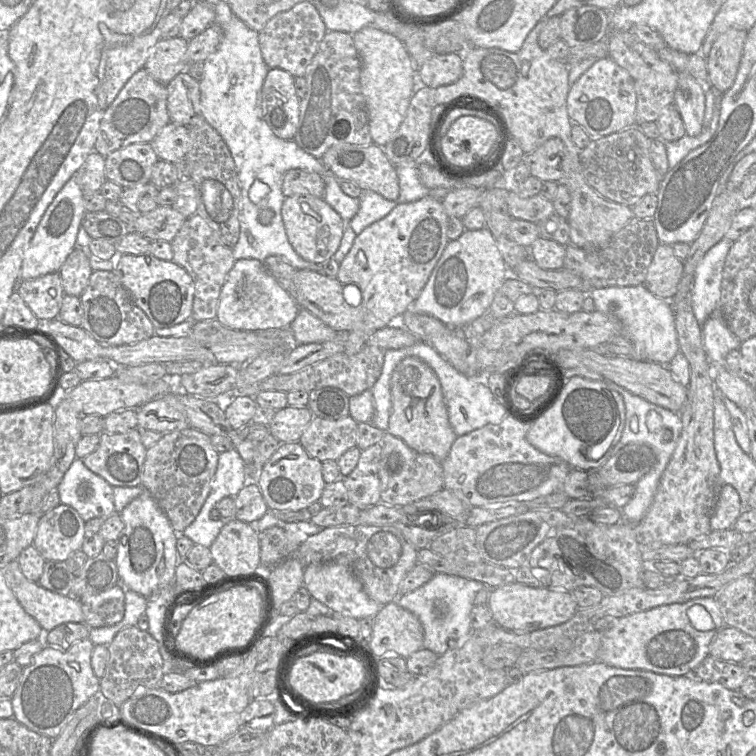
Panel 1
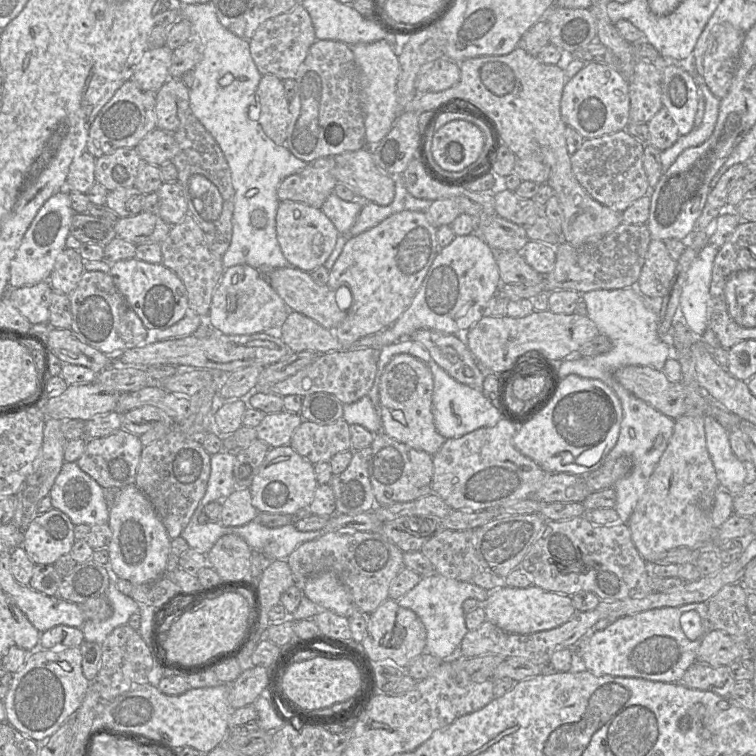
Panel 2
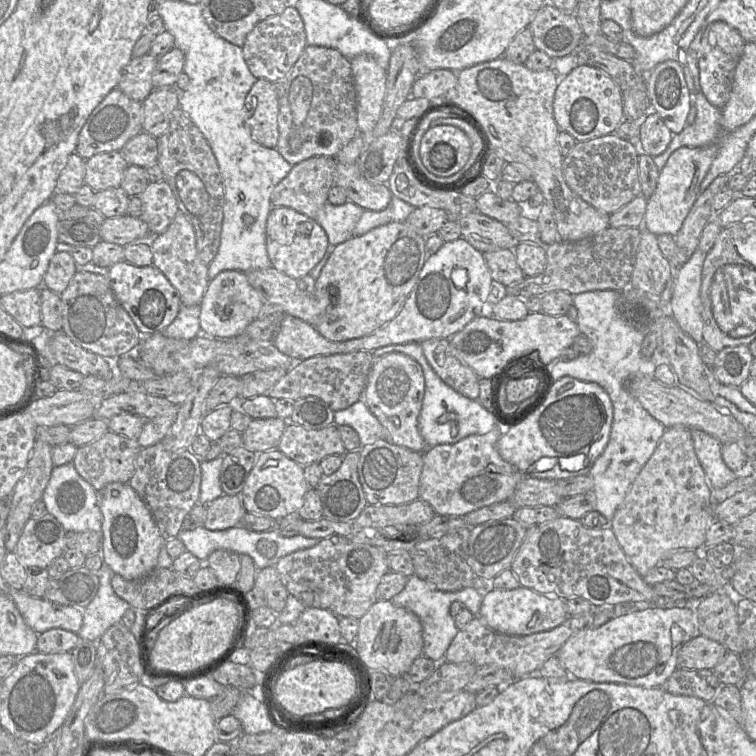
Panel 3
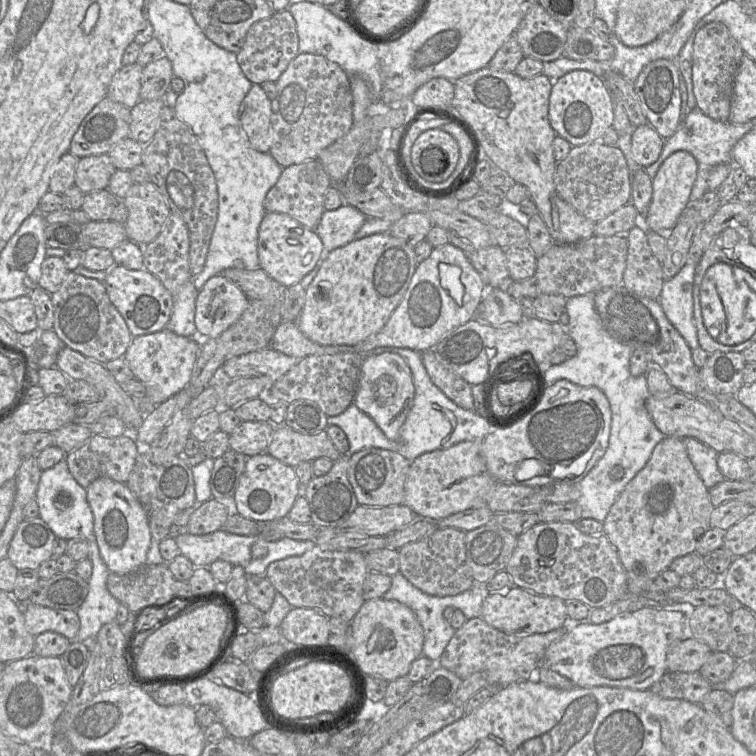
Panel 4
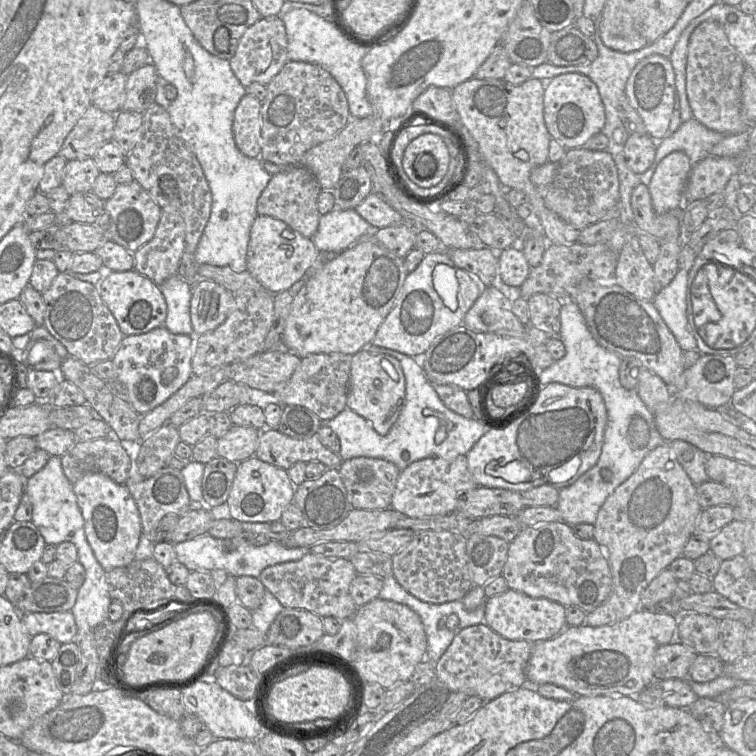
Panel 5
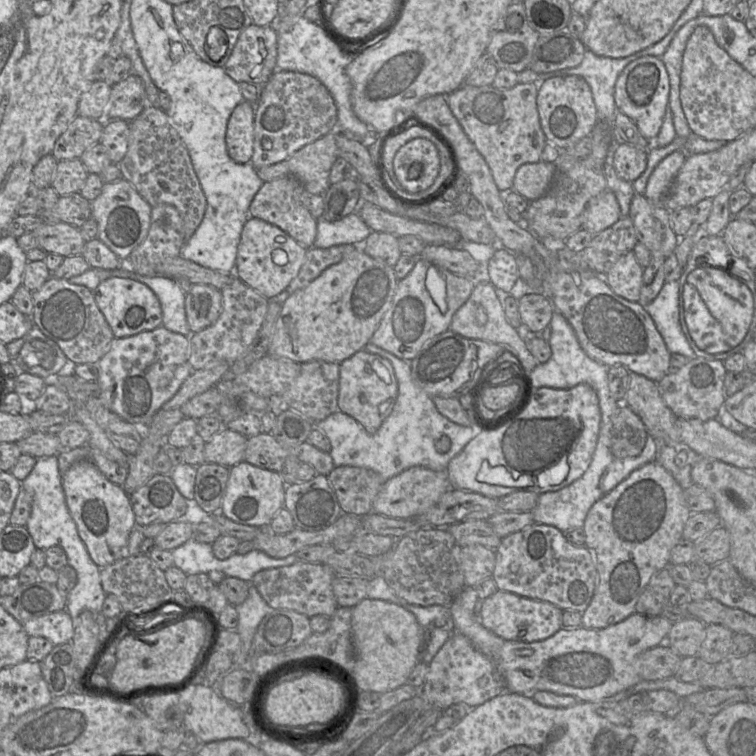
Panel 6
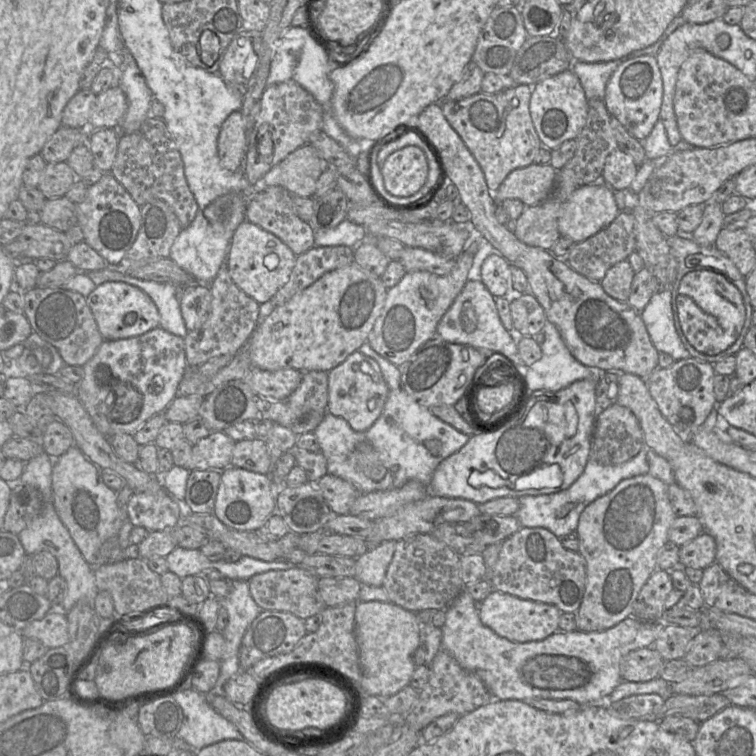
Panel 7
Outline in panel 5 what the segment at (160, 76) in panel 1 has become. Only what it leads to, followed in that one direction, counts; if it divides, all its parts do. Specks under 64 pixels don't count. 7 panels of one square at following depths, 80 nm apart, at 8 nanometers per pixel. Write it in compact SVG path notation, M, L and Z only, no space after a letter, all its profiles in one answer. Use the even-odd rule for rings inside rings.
M123 72L108 74L92 95L92 106L102 111L117 114L126 99L126 81L128 75Z

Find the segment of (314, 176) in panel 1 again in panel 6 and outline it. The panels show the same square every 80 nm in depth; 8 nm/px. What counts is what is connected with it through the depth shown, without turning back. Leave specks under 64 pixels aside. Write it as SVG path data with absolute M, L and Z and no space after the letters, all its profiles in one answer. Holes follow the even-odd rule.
M283 176L265 182L250 204L250 218L258 218L277 226L309 249L313 246L317 232L317 219L310 213L310 196L303 183L294 176Z

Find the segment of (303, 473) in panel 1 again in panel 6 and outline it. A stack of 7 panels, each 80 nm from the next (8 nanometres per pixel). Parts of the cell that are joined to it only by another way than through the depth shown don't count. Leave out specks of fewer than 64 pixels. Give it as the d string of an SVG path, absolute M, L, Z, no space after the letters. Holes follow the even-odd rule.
M243 460L230 467L226 492L221 503L223 513L230 520L240 524L267 526L284 507L286 486L280 472L261 468Z

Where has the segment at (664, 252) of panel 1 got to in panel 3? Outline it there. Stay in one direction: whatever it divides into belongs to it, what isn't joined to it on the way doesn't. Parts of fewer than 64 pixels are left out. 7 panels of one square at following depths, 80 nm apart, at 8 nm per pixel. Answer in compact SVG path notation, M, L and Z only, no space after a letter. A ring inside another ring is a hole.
M644 228L640 229L640 244L629 287L649 297L659 298L673 276L673 267L662 254L657 236Z

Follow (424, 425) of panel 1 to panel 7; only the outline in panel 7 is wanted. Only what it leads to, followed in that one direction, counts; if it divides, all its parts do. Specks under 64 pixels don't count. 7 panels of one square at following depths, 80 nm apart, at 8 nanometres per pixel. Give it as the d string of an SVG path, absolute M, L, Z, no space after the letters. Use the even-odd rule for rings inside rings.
M354 351L328 372L327 411L344 418L356 431L366 431L381 415L389 395L379 364L371 357Z

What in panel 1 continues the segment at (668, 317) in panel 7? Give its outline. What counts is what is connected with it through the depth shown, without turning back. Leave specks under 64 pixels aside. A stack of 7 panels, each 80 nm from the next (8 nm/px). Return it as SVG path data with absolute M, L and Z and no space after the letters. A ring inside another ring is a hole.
M726 238L720 240L706 252L695 269L691 306L701 326L718 309L724 262L733 242Z

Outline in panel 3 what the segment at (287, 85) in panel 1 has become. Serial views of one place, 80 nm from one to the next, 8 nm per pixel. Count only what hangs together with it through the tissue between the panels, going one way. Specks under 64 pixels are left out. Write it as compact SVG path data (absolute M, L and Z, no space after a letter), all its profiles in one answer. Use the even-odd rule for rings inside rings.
M258 79L246 96L245 123L252 139L266 148L276 149L279 130L279 99L272 82Z

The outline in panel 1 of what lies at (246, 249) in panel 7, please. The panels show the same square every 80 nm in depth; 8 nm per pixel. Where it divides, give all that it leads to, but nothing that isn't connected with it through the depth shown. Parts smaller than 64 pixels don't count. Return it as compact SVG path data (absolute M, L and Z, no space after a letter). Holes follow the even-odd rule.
M310 195L285 198L281 215L292 248L301 258L313 263L326 262L335 254L347 225L324 198Z

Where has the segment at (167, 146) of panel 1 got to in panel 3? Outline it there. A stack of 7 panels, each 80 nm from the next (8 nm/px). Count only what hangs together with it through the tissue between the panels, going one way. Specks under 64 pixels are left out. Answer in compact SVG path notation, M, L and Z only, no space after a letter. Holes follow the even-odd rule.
M141 132L131 138L119 153L129 166L152 167L157 164L158 140L146 132Z

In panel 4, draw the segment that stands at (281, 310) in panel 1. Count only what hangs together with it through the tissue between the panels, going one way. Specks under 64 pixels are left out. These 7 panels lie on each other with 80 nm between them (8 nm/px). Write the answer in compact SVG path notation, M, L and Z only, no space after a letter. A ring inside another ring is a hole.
M222 275L210 278L195 301L197 332L214 338L233 325L249 305L249 298Z

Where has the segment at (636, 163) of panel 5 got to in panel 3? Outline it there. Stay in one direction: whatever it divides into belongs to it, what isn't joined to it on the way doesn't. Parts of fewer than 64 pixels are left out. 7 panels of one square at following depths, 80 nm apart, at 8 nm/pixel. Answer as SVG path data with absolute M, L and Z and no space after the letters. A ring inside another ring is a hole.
M651 112L640 126L639 154L645 153L653 158L662 154L669 146L673 135L660 115Z

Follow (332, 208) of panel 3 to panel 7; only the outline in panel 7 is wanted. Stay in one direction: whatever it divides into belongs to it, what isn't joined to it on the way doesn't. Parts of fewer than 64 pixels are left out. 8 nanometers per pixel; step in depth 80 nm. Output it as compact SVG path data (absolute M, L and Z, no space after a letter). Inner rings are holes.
M348 219L325 231L315 233L315 247L348 246L356 247L368 235L367 229Z

